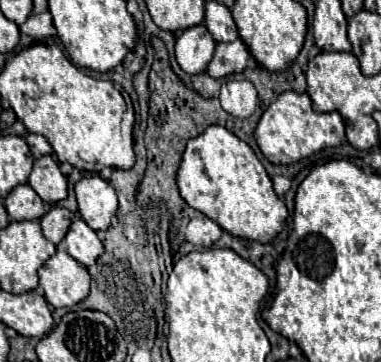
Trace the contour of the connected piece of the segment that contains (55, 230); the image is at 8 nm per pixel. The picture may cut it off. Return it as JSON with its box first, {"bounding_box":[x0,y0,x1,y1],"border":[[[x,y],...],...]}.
{"bounding_box":[39,207,71,243],"border":[[[51,207],[41,219],[39,219],[41,227],[43,227],[43,235],[51,241],[51,243],[59,243],[63,241],[69,225],[71,225],[71,211],[63,209],[63,207]]]}

